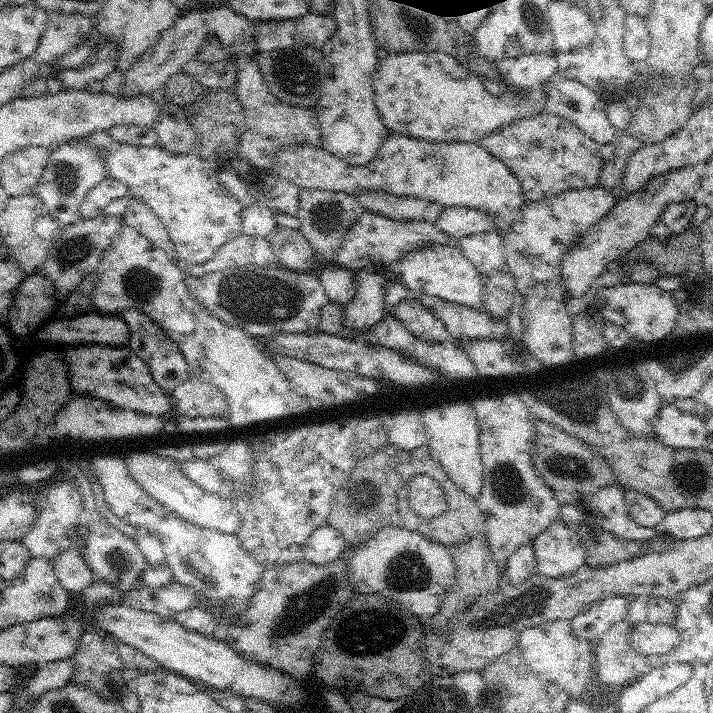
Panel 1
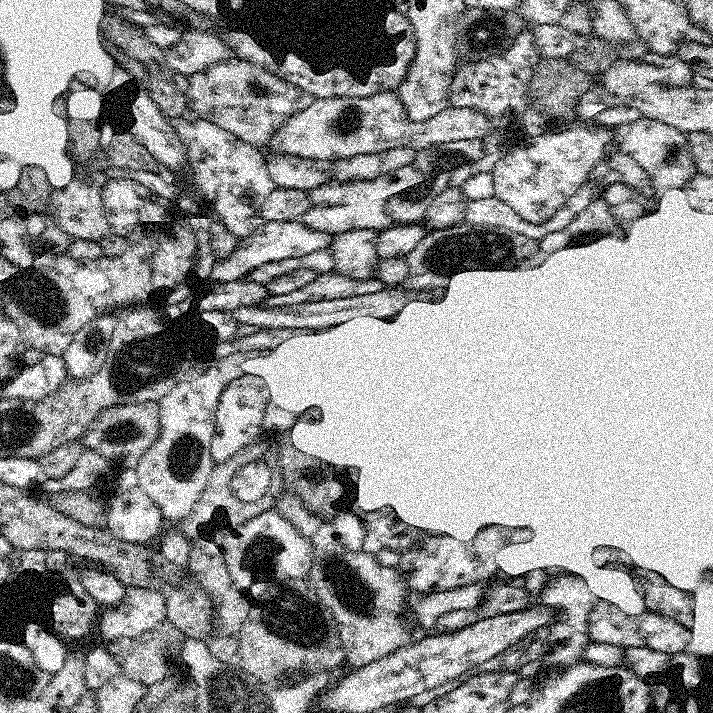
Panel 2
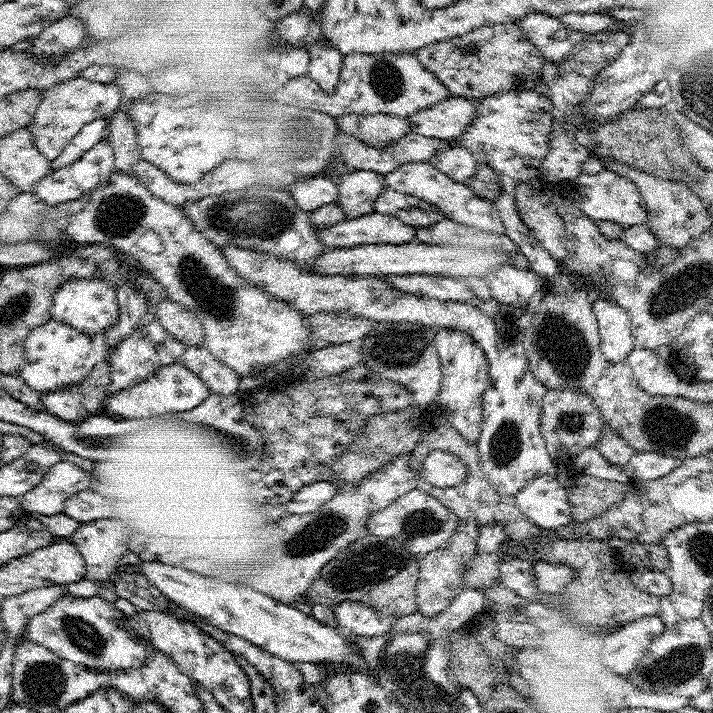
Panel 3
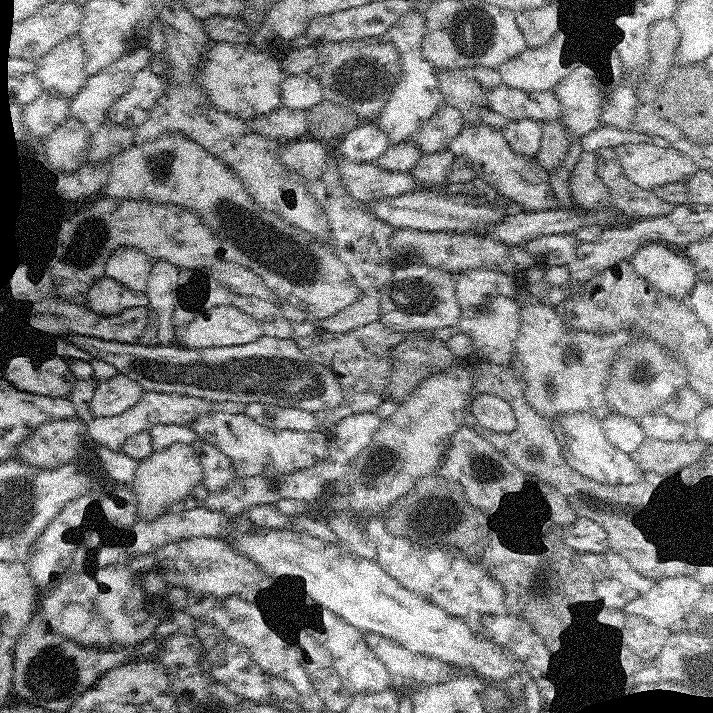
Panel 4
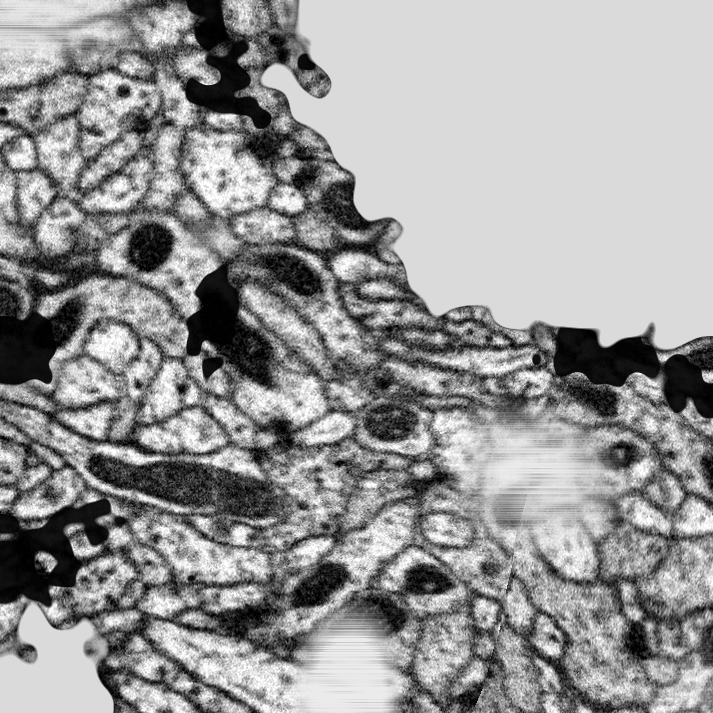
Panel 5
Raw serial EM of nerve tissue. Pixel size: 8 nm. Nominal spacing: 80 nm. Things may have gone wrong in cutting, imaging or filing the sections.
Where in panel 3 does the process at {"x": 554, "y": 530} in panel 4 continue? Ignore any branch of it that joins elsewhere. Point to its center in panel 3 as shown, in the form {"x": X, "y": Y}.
{"x": 552, "y": 577}

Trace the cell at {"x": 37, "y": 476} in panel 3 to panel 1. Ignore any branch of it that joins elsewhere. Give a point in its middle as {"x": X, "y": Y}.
{"x": 14, "y": 516}

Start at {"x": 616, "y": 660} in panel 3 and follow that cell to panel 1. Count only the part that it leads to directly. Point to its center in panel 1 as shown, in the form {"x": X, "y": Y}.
{"x": 662, "y": 682}

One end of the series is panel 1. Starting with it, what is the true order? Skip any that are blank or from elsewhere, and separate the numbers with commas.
1, 2, 3, 5, 4

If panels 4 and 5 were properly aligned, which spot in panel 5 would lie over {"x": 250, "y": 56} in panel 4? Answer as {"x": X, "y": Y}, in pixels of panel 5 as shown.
{"x": 244, "y": 155}

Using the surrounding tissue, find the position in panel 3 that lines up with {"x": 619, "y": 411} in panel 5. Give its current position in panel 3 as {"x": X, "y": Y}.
{"x": 581, "y": 371}

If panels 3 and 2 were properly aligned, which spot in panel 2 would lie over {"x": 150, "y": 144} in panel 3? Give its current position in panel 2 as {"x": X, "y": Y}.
{"x": 571, "y": 182}

